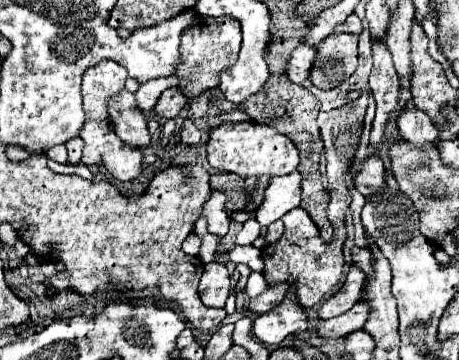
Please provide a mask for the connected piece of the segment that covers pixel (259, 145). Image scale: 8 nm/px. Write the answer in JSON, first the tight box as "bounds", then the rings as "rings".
{"bounds":[208,123,298,177],"rings":[[[224,123],[212,129],[208,139],[208,163],[220,171],[236,173],[242,177],[254,175],[286,175],[298,167],[298,149],[276,129],[262,123]]]}

